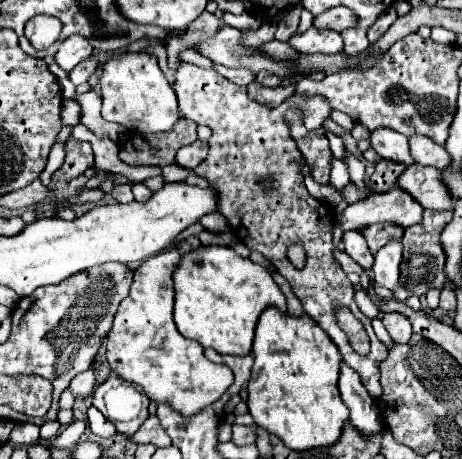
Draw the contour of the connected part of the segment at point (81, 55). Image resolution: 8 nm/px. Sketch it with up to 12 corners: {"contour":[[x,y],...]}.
{"contour":[[83,36],[61,42],[55,62],[69,74],[93,54]]}

